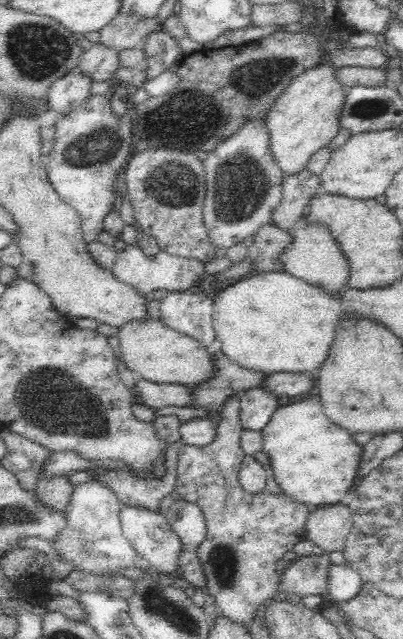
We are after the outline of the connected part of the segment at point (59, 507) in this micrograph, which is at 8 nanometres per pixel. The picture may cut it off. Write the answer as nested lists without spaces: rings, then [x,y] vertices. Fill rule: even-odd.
[[[66,478],[40,479],[33,490],[36,502],[50,512],[64,512],[70,501],[70,493],[74,489]]]

